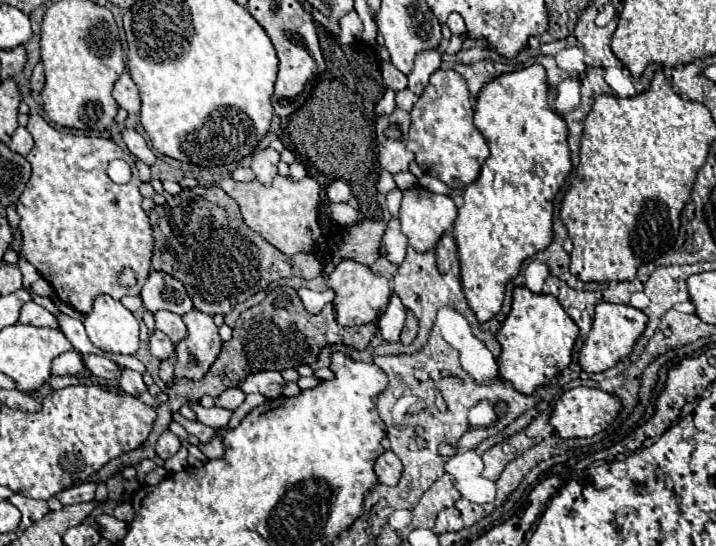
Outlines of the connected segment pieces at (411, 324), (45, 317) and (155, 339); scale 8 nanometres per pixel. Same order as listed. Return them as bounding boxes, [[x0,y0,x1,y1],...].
[[399,310,417,344],[19,302,59,328],[149,330,175,360]]

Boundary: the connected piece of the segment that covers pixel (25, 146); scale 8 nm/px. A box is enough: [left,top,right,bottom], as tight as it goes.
[9,128,33,156]

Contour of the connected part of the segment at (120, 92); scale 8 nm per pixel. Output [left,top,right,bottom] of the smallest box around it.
[113,72,141,114]

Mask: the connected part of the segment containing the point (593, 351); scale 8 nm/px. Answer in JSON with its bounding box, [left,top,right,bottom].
[579,302,647,372]

